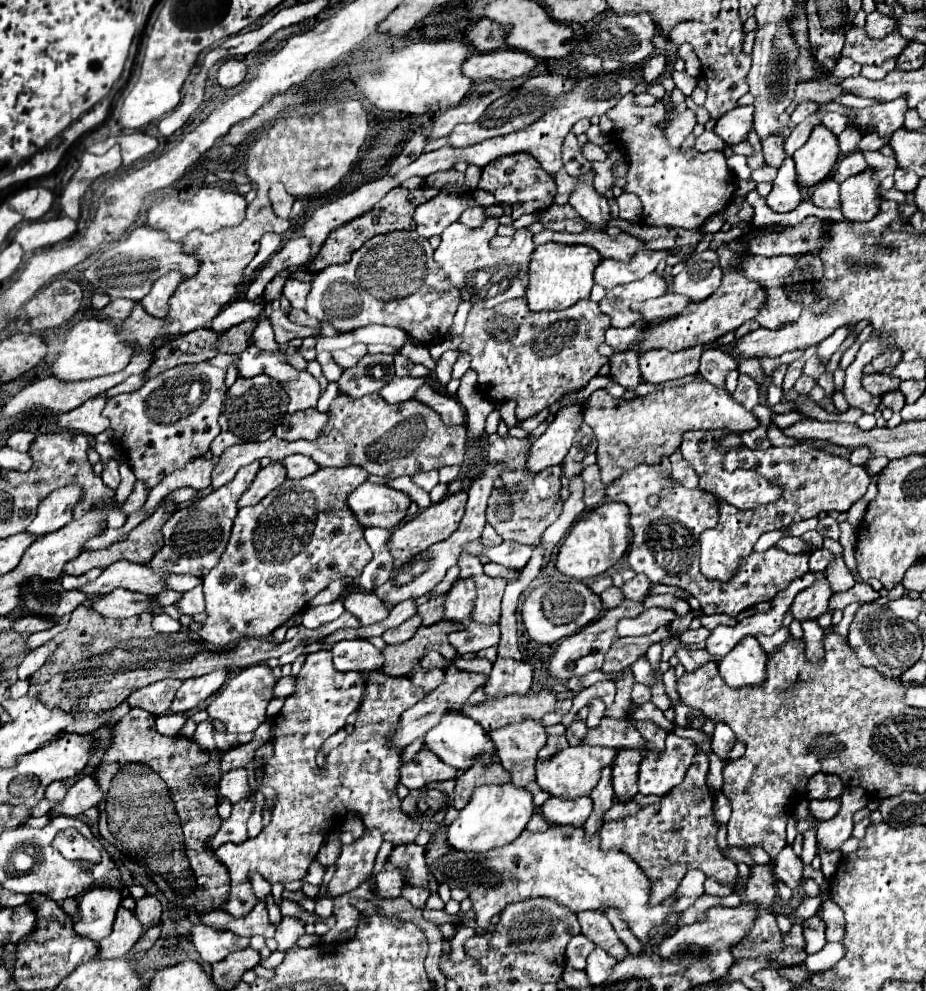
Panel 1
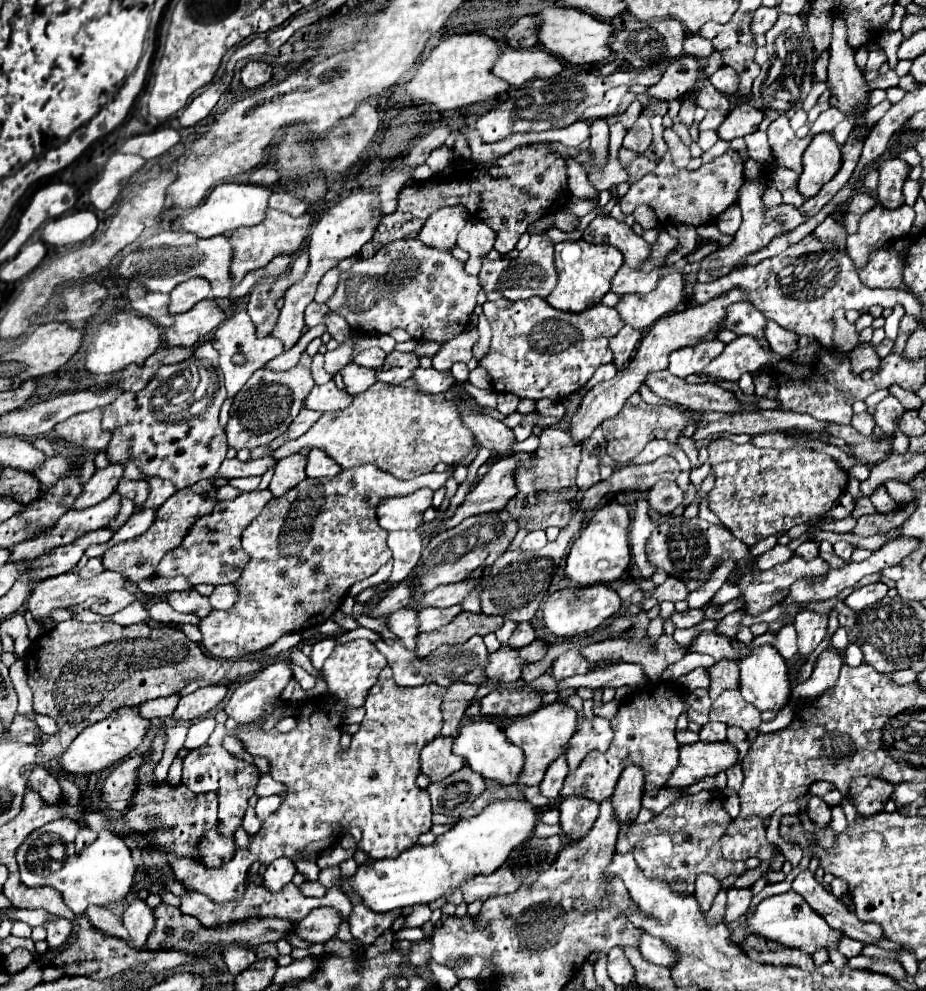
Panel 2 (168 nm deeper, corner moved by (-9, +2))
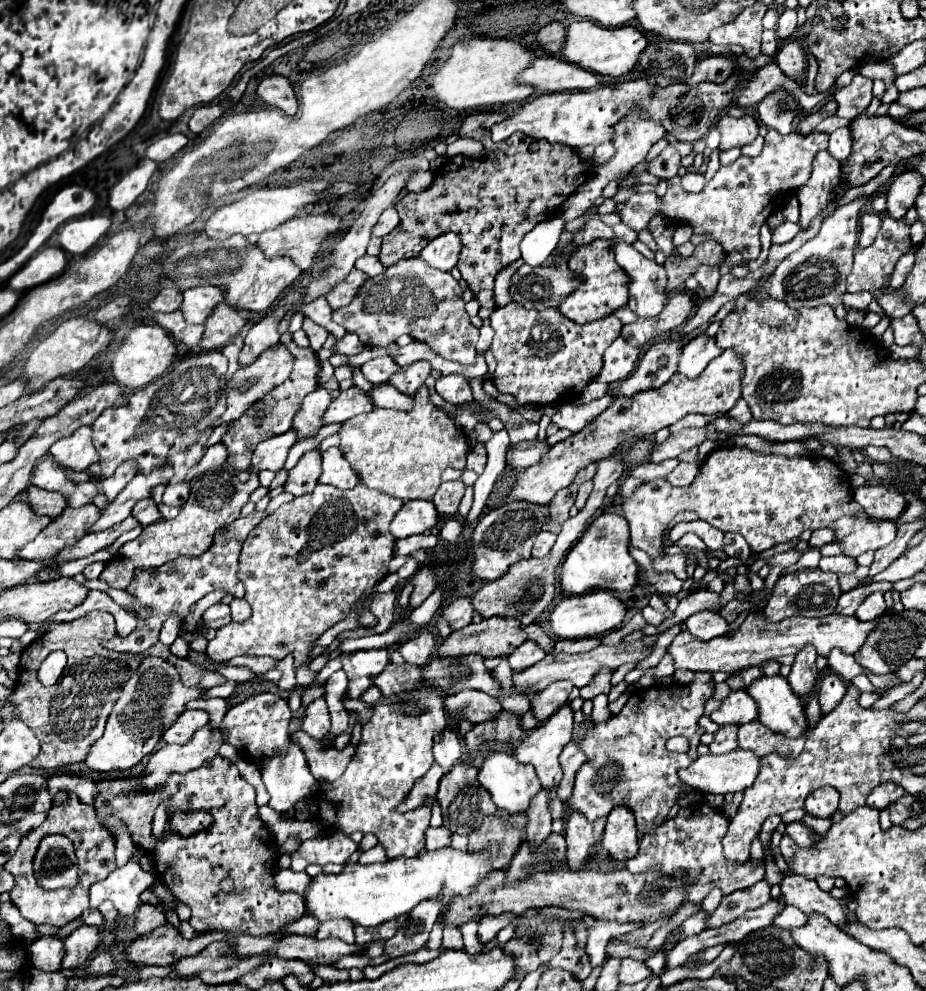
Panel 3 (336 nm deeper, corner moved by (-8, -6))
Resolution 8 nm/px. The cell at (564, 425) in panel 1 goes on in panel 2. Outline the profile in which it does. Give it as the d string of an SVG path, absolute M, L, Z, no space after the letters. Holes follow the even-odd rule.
M731 288L729 292L721 294L719 298L713 298L709 300L707 304L701 304L701 306L691 306L691 308L685 308L681 312L673 312L673 314L667 314L663 316L661 320L657 320L649 330L647 334L643 336L641 344L639 344L639 350L635 352L635 358L617 370L617 376L611 380L611 382L599 382L595 384L591 390L587 390L587 394L583 396L581 400L581 406L577 408L577 412L573 414L571 418L571 426L569 426L569 436L575 444L581 444L585 438L591 436L591 432L607 418L613 418L617 412L621 412L625 400L637 392L637 388L643 384L645 376L649 372L657 372L657 370L665 370L667 364L669 364L669 354L673 350L679 350L679 348L685 348L685 346L695 346L699 342L705 342L711 338L711 334L717 334L717 330L723 330L725 328L725 316L727 316L727 308L735 302L745 302L747 300L747 294L741 290L741 288Z

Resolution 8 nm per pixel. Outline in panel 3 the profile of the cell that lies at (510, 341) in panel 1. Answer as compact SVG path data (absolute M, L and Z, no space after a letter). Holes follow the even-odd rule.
M516 302L496 308L490 316L494 328L492 354L496 358L496 388L512 394L520 406L558 406L582 394L582 390L598 376L604 350L620 336L622 324L612 314L604 320L576 324L562 316L558 308L526 310Z

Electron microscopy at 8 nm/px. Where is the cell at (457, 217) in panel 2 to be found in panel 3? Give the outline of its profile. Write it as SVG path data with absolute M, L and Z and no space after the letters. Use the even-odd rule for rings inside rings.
M448 232L436 240L430 240L428 246L420 252L420 258L436 270L452 270L458 262L460 250L460 238L456 238L454 232Z

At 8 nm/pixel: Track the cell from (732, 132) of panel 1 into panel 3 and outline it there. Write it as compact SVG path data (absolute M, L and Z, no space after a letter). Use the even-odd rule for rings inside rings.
M722 116L718 120L718 130L722 134L720 150L742 148L758 136L758 122L752 116L744 116L744 118Z

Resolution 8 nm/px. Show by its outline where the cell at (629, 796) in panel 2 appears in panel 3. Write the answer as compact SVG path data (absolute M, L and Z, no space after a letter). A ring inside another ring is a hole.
M616 806L608 816L602 848L616 862L626 862L638 854L638 832L628 806Z

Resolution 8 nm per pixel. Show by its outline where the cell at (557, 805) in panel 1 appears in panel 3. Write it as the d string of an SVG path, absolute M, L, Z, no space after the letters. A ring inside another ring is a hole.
M572 812L566 820L564 838L566 838L566 862L572 870L584 870L586 862L594 856L594 844L602 838L606 820L588 822L580 812Z

